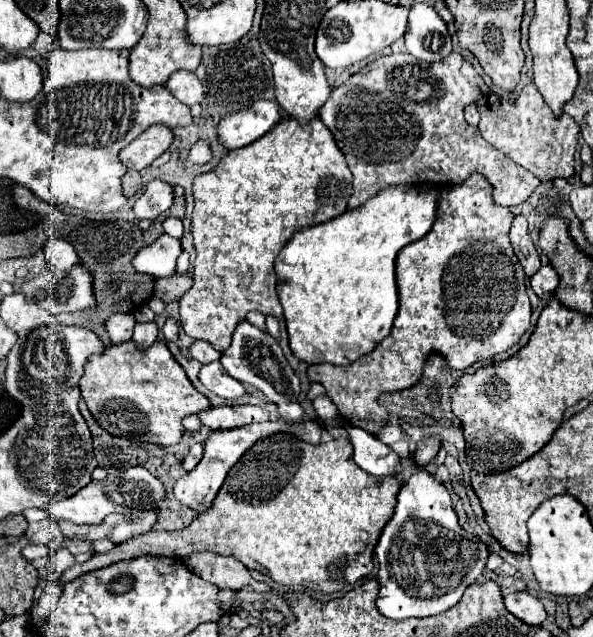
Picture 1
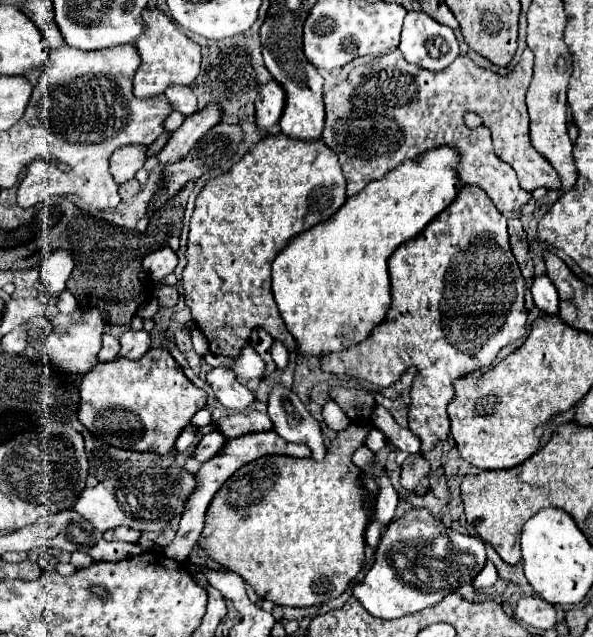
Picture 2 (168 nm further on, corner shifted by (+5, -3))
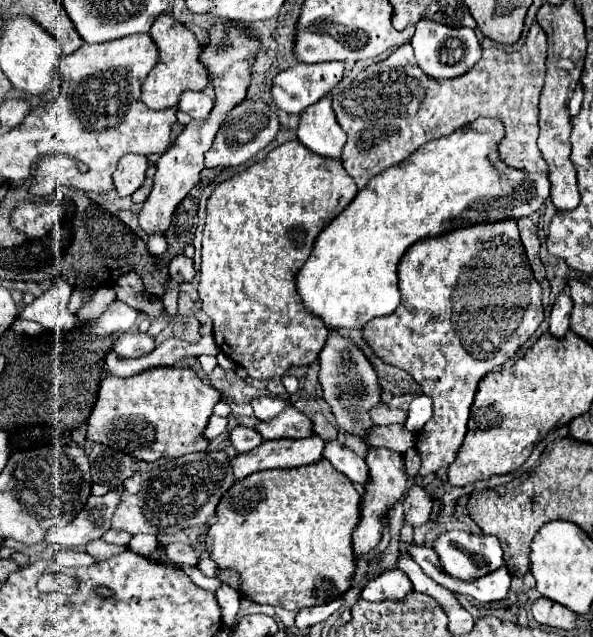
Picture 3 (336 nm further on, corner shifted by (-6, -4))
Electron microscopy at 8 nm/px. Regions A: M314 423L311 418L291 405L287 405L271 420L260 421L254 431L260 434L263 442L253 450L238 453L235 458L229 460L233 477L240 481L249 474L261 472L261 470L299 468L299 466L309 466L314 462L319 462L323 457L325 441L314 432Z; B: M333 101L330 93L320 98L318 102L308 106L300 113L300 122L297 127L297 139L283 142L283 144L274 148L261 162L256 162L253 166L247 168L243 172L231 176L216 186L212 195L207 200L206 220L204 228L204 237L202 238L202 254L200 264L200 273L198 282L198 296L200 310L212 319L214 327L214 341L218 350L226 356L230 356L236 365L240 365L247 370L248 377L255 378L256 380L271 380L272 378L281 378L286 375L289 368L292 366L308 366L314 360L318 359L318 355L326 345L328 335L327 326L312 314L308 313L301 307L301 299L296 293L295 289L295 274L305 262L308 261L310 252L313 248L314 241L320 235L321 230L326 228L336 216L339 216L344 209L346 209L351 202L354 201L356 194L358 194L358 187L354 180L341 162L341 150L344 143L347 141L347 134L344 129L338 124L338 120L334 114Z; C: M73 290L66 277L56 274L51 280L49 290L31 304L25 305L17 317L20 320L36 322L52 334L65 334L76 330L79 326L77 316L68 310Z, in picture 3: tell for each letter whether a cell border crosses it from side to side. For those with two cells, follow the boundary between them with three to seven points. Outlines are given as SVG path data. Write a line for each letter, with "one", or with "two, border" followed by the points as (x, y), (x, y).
A: two, border (314, 433), (298, 438), (282, 437), (263, 441)
B: two, border (296, 139), (301, 141), (312, 152), (318, 153), (321, 156), (340, 159)
C: one

